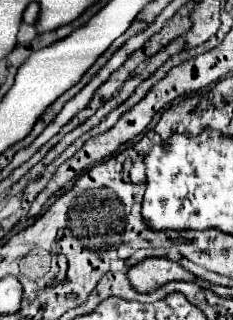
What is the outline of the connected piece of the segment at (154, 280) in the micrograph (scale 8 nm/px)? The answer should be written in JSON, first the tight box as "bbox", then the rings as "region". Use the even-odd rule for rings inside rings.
{"bbox":[128,258,202,292],"region":[[[146,258],[128,268],[128,278],[138,292],[152,292],[172,280],[186,280],[196,284],[202,282],[198,276],[194,276],[192,272],[184,270],[178,262],[172,262],[168,258]]]}

